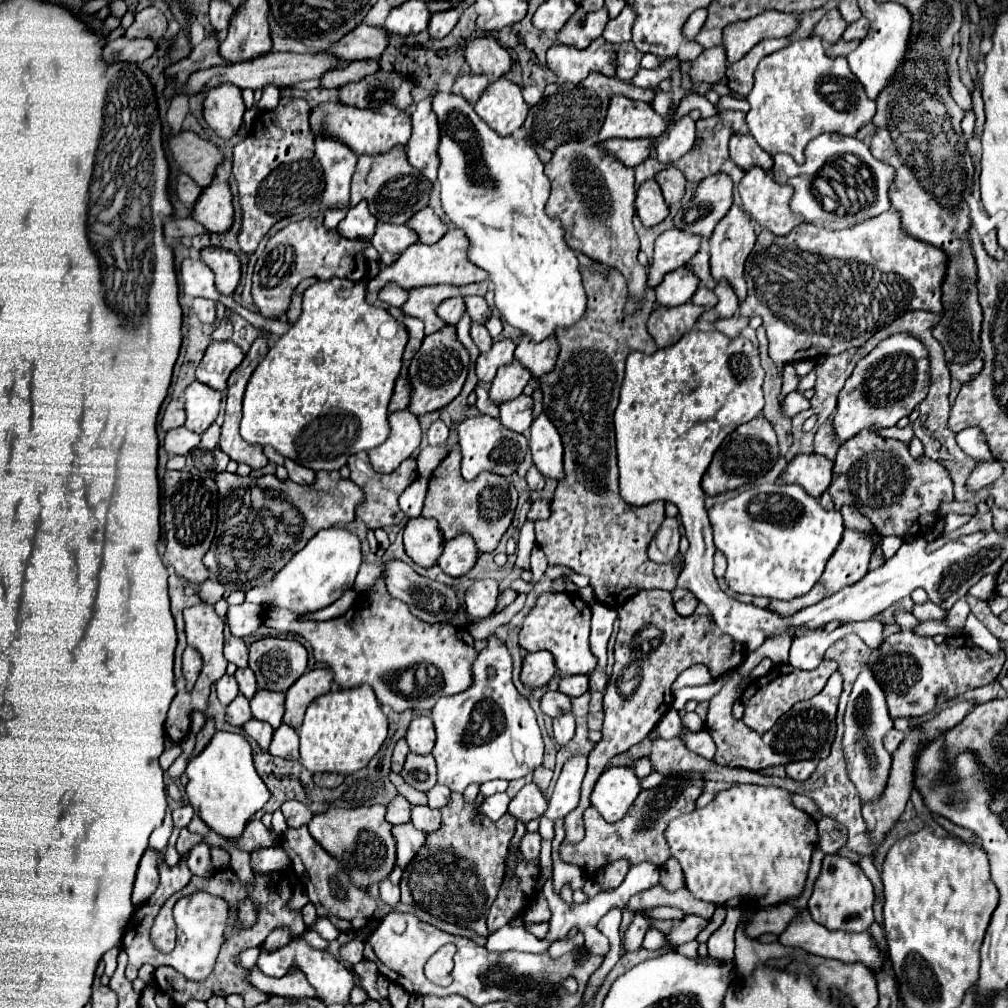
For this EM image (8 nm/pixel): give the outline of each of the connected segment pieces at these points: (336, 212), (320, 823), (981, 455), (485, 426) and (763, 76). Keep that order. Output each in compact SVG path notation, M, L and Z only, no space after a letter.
M325 209L325 225L329 229L335 229L345 215L347 215L345 209Z
M385 805L357 807L357 809L327 809L313 815L309 821L311 837L327 849L335 859L347 863L351 881L357 887L369 887L383 881L395 867L395 841L391 825L385 821Z
M969 427L957 433L957 445L973 459L993 459L989 445L979 427Z
M477 415L477 417L469 417L469 419L461 421L457 427L457 433L459 433L459 449L463 455L461 475L467 481L475 479L481 471L493 471L503 477L515 473L529 449L527 439L523 435L505 429L499 419L493 419L489 415Z
M807 37L801 41L793 41L789 47L779 49L767 57L763 57L755 69L753 91L747 95L747 103L751 111L747 113L747 125L759 147L771 155L787 153L797 163L803 163L805 145L821 135L821 133L839 133L839 135L855 135L857 129L871 121L875 115L875 101L871 101L859 81L853 77L847 59L831 59L825 55L819 37Z

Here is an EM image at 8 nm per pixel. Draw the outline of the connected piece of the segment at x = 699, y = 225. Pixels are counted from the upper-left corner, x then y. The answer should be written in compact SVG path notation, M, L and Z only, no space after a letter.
M715 173L705 177L695 189L693 197L679 207L673 217L673 227L709 239L731 205L733 181L725 173Z

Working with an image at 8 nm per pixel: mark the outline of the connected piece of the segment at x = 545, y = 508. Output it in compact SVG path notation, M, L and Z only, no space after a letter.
M535 499L527 517L529 517L529 519L543 519L543 517L549 517L549 501L547 501L547 499Z

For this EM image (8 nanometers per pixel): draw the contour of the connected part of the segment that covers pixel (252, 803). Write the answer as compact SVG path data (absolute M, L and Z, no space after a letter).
M217 731L201 755L187 765L189 783L185 787L189 805L199 813L205 825L225 839L241 837L247 821L269 801L269 789L257 775L251 759L251 747L245 737Z

